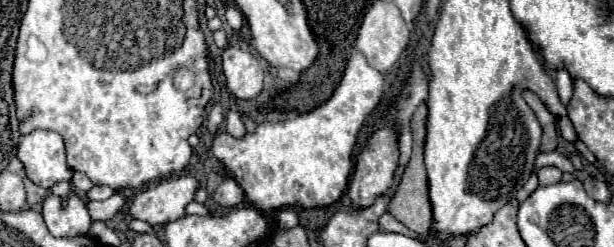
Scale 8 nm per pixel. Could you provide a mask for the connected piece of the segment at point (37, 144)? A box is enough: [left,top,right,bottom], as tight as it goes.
[17,130,73,188]

